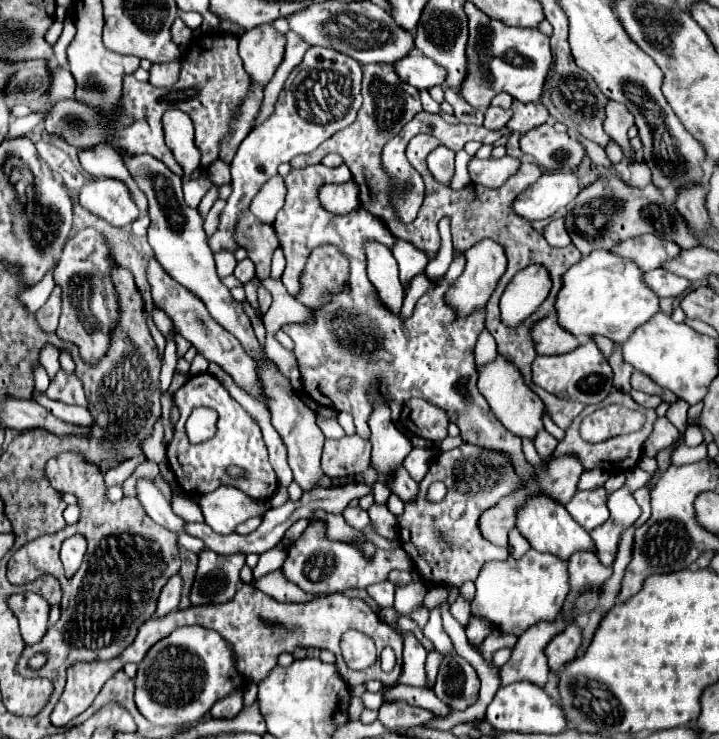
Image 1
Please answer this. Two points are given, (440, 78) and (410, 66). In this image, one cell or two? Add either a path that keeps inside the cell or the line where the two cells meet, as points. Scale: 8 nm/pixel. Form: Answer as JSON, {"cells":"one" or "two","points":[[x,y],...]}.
{"cells":"one","points":[[425,69]]}

